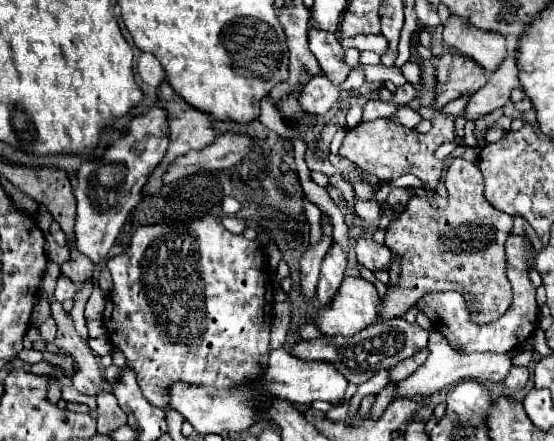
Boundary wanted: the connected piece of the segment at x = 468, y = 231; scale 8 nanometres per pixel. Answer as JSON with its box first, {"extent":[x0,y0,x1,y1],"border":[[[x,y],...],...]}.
{"extent":[379,157,513,323],"border":[[[461,157],[453,159],[447,169],[445,187],[447,187],[449,203],[443,209],[443,215],[439,219],[431,217],[435,215],[435,209],[431,207],[427,197],[415,197],[413,201],[409,201],[409,207],[405,209],[405,213],[401,213],[399,219],[391,223],[391,229],[385,235],[385,245],[393,253],[391,263],[395,257],[401,259],[401,273],[399,273],[397,283],[389,281],[387,293],[379,299],[379,319],[383,321],[403,317],[407,309],[411,309],[417,303],[417,299],[421,299],[429,291],[453,291],[455,289],[463,293],[469,299],[469,309],[475,317],[473,319],[475,323],[491,323],[499,319],[511,305],[511,285],[505,275],[505,247],[503,245],[505,245],[505,239],[509,237],[507,233],[511,233],[513,217],[507,213],[495,211],[495,207],[491,207],[491,203],[485,201],[483,175],[479,173],[479,167],[471,161],[465,161]]]}

